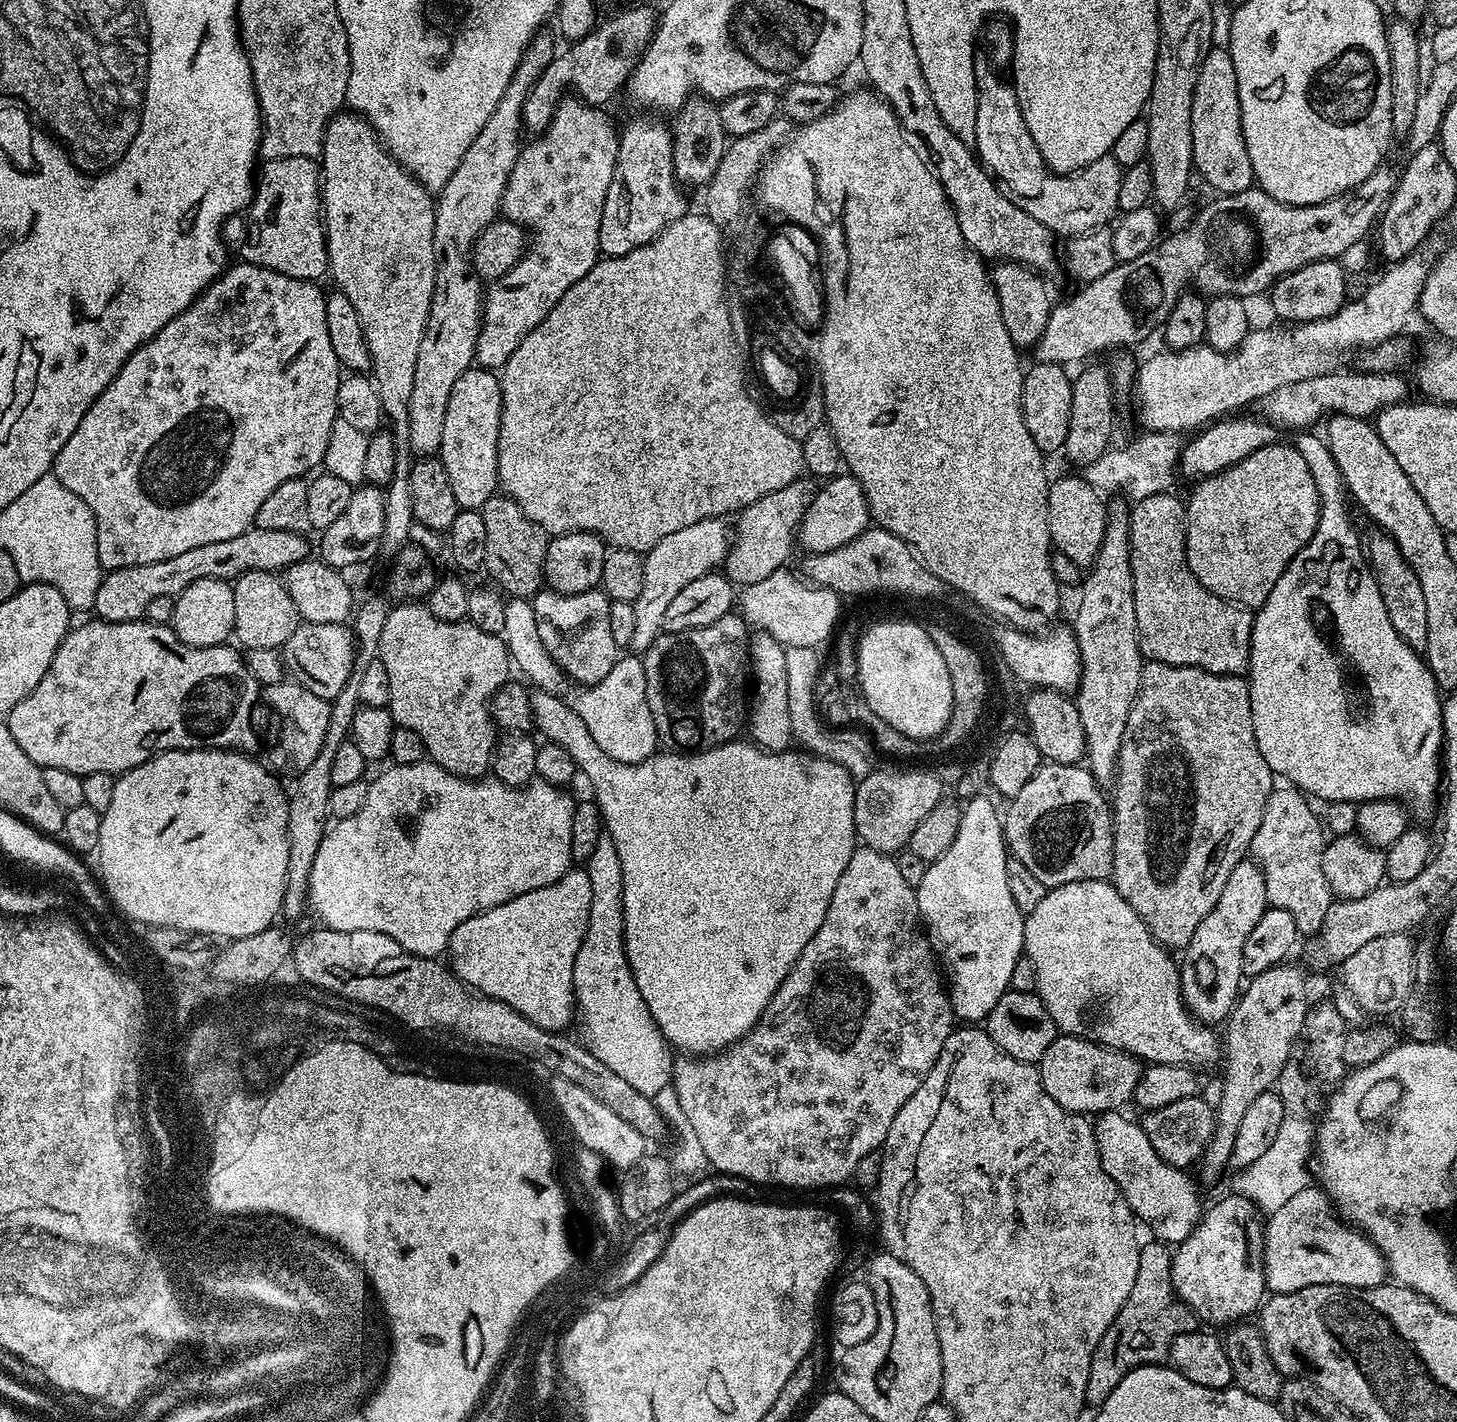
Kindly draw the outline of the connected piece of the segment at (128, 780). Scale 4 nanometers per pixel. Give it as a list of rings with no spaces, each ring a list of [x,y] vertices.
[[[179,748],[173,752],[160,752],[157,756],[151,756],[149,760],[117,779],[110,806],[106,806],[102,813],[102,834],[98,834],[98,876],[108,900],[117,909],[124,904],[154,904],[154,910],[164,910],[164,920],[168,922],[168,928],[176,928],[182,924],[182,930],[187,932],[203,932],[214,938],[220,934],[225,936],[224,940],[228,942],[258,934],[277,923],[286,890],[286,862],[290,862],[290,842],[286,834],[289,793],[279,784],[281,781],[267,763],[259,764],[252,759],[256,758],[227,748],[199,748],[189,752]]]

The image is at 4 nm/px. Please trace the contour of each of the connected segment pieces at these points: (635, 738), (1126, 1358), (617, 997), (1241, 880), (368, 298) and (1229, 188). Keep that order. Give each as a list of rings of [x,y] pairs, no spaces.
[[[624,654],[617,659],[614,670],[602,678],[602,682],[589,684],[579,689],[570,707],[582,718],[590,738],[598,742],[602,754],[614,762],[637,764],[656,755],[658,737],[654,726],[654,714],[650,714],[650,702],[646,702],[646,670],[639,655]]]
[[[1163,1242],[1145,1243],[1138,1258],[1138,1275],[1134,1278],[1134,1287],[1130,1289],[1130,1298],[1118,1310],[1114,1322],[1102,1334],[1090,1362],[1090,1378],[1086,1378],[1085,1405],[1099,1406],[1122,1382],[1127,1372],[1147,1364],[1163,1365],[1168,1360],[1168,1351],[1178,1338],[1178,1334],[1195,1332],[1198,1328],[1196,1313],[1176,1296],[1171,1280],[1172,1255],[1169,1245]]]
[[[601,835],[598,847],[587,862],[586,871],[594,898],[590,898],[590,918],[586,934],[574,958],[574,999],[579,1015],[584,1015],[584,1032],[588,1035],[586,1046],[594,1054],[594,1058],[598,1058],[598,1062],[610,1066],[610,1070],[614,1070],[614,1074],[619,1074],[627,1084],[634,1086],[634,1090],[654,1097],[663,1087],[671,1085],[674,1052],[662,1030],[654,1022],[646,1002],[642,1002],[642,990],[638,990],[638,982],[634,982],[634,974],[626,958],[622,862],[618,862],[618,850],[608,835]]]
[[[1245,858],[1230,870],[1230,878],[1226,878],[1226,886],[1222,886],[1222,894],[1218,894],[1218,902],[1214,902],[1214,910],[1198,922],[1198,930],[1194,930],[1194,938],[1182,949],[1184,961],[1179,961],[1180,993],[1184,999],[1184,1007],[1197,1020],[1212,1026],[1215,1020],[1227,1021],[1242,991],[1242,946],[1246,946],[1246,938],[1254,926],[1258,926],[1258,918],[1269,908],[1266,898],[1266,882],[1259,864],[1251,858]]]
[[[351,110],[341,111],[329,122],[328,129],[324,132],[324,150],[318,163],[324,234],[328,238],[328,272],[338,291],[350,298],[354,314],[358,314],[358,322],[362,326],[362,334],[366,338],[366,346],[372,359],[370,375],[382,402],[387,427],[396,443],[396,473],[384,488],[386,526],[382,530],[379,551],[399,554],[409,543],[416,524],[414,498],[410,494],[414,456],[410,446],[410,394],[414,390],[414,366],[418,363],[418,346],[422,346],[422,338],[428,325],[430,302],[434,298],[434,196],[388,153],[372,125]]]
[[[1213,48],[1202,62],[1198,86],[1194,86],[1194,106],[1190,106],[1190,134],[1195,171],[1213,188],[1213,193],[1229,196],[1253,187],[1254,170],[1246,151],[1246,138],[1242,138],[1238,78],[1234,74],[1234,58],[1230,58],[1227,48]]]

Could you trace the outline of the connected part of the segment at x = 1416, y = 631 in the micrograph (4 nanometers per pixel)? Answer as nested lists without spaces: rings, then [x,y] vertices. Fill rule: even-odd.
[[[1372,530],[1372,533],[1366,536],[1366,559],[1378,582],[1380,597],[1390,618],[1390,626],[1398,630],[1398,638],[1402,638],[1402,642],[1423,654],[1426,650],[1427,633],[1426,601],[1422,586],[1418,582],[1418,574],[1410,570],[1410,562],[1402,558],[1402,550],[1398,550],[1396,543],[1383,530]]]

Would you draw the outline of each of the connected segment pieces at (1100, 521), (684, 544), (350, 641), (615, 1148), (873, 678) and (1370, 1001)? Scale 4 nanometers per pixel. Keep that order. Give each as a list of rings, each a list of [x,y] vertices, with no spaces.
[[[1083,475],[1060,476],[1051,481],[1048,486],[1048,529],[1055,551],[1066,554],[1070,562],[1081,566],[1091,566],[1096,561],[1098,550],[1102,546],[1102,534],[1106,534],[1108,521],[1108,504],[1105,497],[1090,482],[1084,480]]]
[[[723,519],[703,520],[694,522],[694,526],[686,526],[683,530],[678,530],[675,534],[666,534],[662,542],[658,542],[644,556],[644,569],[642,570],[642,590],[638,593],[638,598],[632,601],[634,606],[634,638],[630,648],[633,653],[643,653],[656,641],[664,627],[664,615],[669,608],[672,599],[686,587],[686,582],[694,582],[702,578],[713,570],[719,569],[723,565],[724,559],[728,556],[730,547],[730,528]]]
[[[301,622],[294,630],[294,634],[290,634],[290,638],[284,643],[282,655],[287,675],[295,683],[306,686],[310,694],[318,694],[318,698],[330,702],[340,693],[342,686],[346,686],[346,680],[350,678],[350,670],[354,666],[356,657],[356,637],[347,623],[306,624]]]
[[[553,1077],[550,1092],[560,1113],[563,1114],[569,1128],[581,1143],[585,1151],[596,1152],[605,1163],[618,1167],[618,1170],[629,1168],[647,1153],[648,1141],[628,1122],[619,1118],[614,1110],[607,1109],[594,1095],[587,1093],[582,1086],[577,1086],[569,1079]]]
[[[884,620],[881,624],[876,625],[873,623],[859,638],[859,645],[856,650],[856,671],[860,695],[864,697],[870,710],[874,710],[874,714],[878,714],[878,718],[882,718],[882,722],[890,722],[890,726],[894,726],[894,730],[902,730],[902,734],[906,734],[912,740],[934,740],[938,734],[942,734],[946,722],[950,722],[952,703],[954,702],[954,694],[950,686],[950,674],[946,671],[946,661],[942,659],[938,646],[934,646],[925,625],[911,624],[908,620]]]
[[[1406,932],[1386,934],[1386,938],[1374,938],[1374,942],[1366,942],[1366,946],[1360,947],[1355,954],[1350,954],[1350,958],[1344,960],[1342,965],[1342,971],[1344,971],[1343,991],[1352,996],[1354,1002],[1365,1014],[1373,1012],[1376,1016],[1388,1016],[1391,1012],[1399,1013],[1413,995],[1412,984],[1417,983],[1416,953],[1418,948],[1417,945],[1412,945],[1412,938]]]

